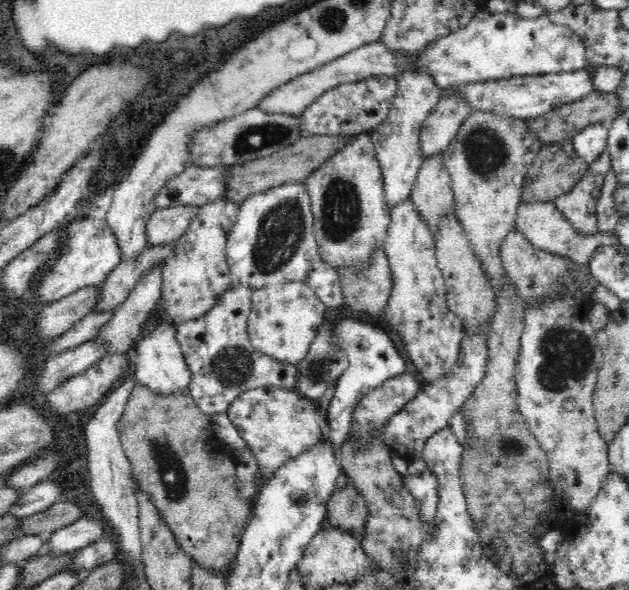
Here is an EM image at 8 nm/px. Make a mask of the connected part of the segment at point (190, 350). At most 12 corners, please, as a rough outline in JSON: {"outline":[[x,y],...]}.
{"outline":[[248,285],[176,326],[206,414],[256,387],[294,389],[297,368],[247,333]]}

